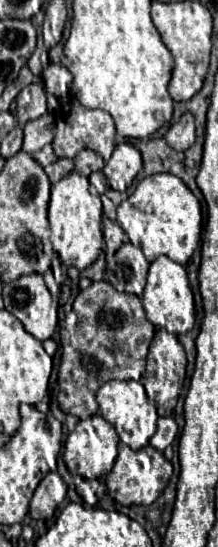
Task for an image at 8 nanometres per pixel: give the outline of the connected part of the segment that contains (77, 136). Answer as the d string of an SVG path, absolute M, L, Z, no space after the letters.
M70 96L70 99L62 100L61 104L62 111L56 119L56 133L54 133L54 141L52 141L56 157L74 159L78 155L78 151L92 149L98 155L102 155L104 161L108 161L114 147L116 147L116 141L114 141L116 129L114 129L112 117L102 109L84 109L72 96Z

